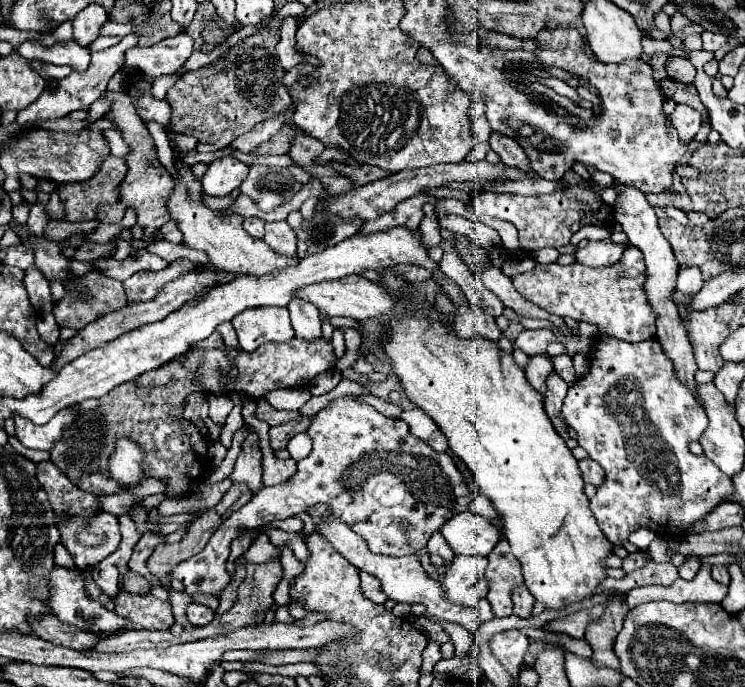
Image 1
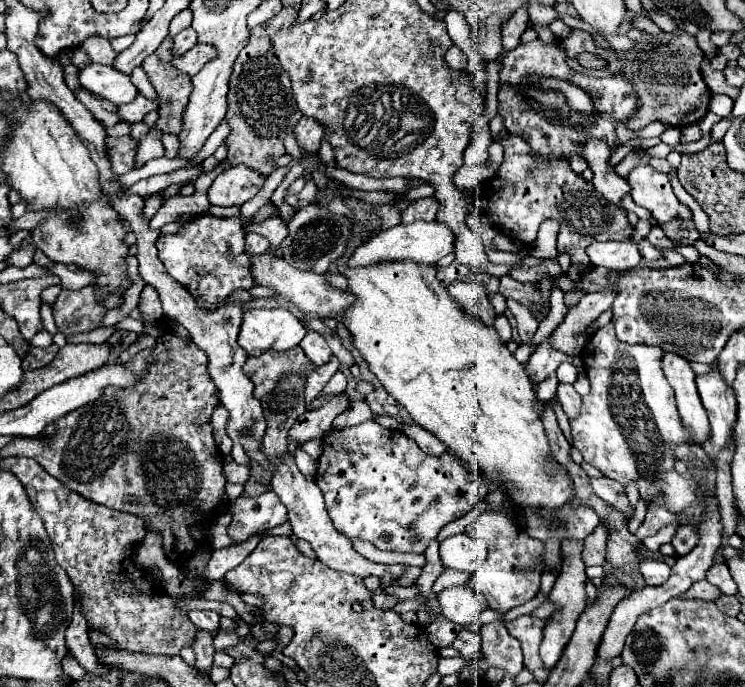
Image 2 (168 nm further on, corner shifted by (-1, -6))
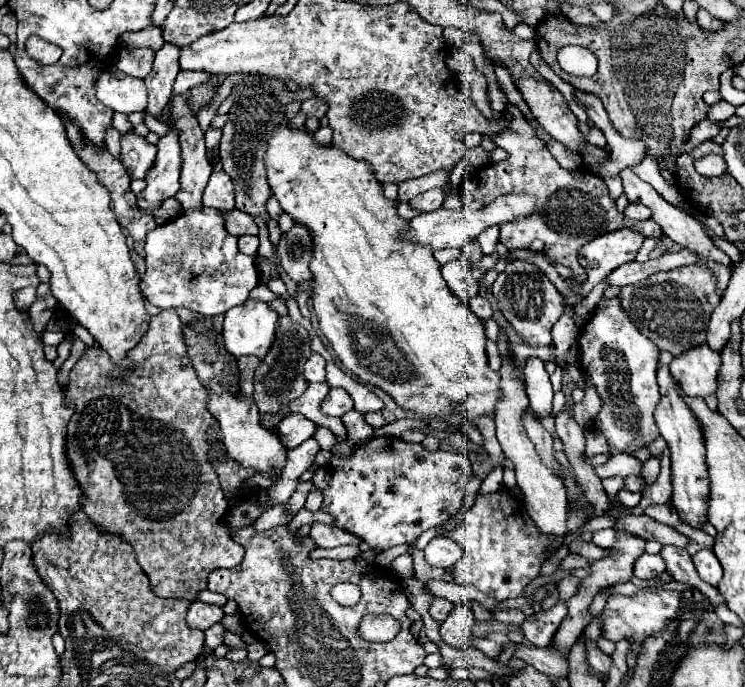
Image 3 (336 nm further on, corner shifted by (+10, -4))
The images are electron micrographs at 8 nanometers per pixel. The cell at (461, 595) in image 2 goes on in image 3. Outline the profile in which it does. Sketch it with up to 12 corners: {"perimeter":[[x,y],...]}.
{"perimeter":[[456,605],[440,625],[446,645],[472,649],[474,615]]}

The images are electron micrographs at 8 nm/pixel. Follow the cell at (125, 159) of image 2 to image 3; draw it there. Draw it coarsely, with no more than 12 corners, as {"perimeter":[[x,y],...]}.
{"perimeter":[[136,133],[122,135],[122,165],[132,179],[146,179],[156,145]]}

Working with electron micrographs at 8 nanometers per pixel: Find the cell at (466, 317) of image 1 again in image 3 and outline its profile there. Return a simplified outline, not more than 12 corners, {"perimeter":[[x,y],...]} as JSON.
{"perimeter":[[466,253],[442,265],[450,291],[464,303],[478,295]]}

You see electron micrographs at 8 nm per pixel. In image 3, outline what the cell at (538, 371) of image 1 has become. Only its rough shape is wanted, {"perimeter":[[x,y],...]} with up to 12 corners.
{"perimeter":[[508,261],[492,285],[526,341],[552,343],[564,299],[536,265]]}

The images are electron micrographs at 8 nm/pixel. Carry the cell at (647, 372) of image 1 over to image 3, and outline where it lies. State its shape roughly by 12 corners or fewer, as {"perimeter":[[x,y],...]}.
{"perimeter":[[620,299],[580,333],[604,405],[594,427],[630,453],[660,433],[660,351]]}

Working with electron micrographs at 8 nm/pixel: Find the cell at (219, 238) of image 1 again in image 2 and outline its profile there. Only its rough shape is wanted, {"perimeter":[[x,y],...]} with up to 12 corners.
{"perimeter":[[249,255],[255,285],[321,319],[357,301],[283,257]]}

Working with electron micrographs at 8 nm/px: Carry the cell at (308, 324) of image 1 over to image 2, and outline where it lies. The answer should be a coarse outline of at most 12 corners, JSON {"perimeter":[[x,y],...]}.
{"perimeter":[[305,329],[299,347],[311,363],[325,365],[331,349],[325,337],[313,329]]}

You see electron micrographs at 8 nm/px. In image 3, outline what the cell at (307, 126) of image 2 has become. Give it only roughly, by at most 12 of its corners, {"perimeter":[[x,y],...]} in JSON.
{"perimeter":[[310,97],[302,105],[302,113],[322,119],[328,113],[328,101]]}

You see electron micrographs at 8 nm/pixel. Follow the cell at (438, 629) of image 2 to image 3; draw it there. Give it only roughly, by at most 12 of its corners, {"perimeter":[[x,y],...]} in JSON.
{"perimeter":[[432,597],[430,615],[444,621],[452,611],[452,603]]}

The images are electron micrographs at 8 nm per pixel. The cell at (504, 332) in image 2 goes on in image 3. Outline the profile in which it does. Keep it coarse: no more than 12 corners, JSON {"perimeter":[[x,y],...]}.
{"perimeter":[[472,297],[468,307],[480,319],[492,319],[490,301]]}

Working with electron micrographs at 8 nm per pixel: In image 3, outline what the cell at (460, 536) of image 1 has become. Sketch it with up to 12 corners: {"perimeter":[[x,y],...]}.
{"perimeter":[[446,535],[424,549],[434,567],[454,567],[464,549]]}

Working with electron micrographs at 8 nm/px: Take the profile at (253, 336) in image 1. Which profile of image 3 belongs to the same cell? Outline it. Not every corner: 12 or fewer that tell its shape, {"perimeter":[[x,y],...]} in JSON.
{"perimeter":[[248,299],[224,315],[224,343],[234,357],[262,359],[278,313]]}

